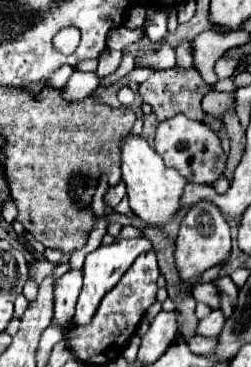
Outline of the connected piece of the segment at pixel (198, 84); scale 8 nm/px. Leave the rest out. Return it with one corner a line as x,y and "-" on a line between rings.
169,68
169,70
159,70
153,72
143,84
139,84
139,96
145,104
149,104
153,108
153,114
157,116
157,122
171,118
175,114
185,114
191,120
203,120
203,110
201,110
201,100
207,92
211,92
213,88
207,86
199,72
195,68

